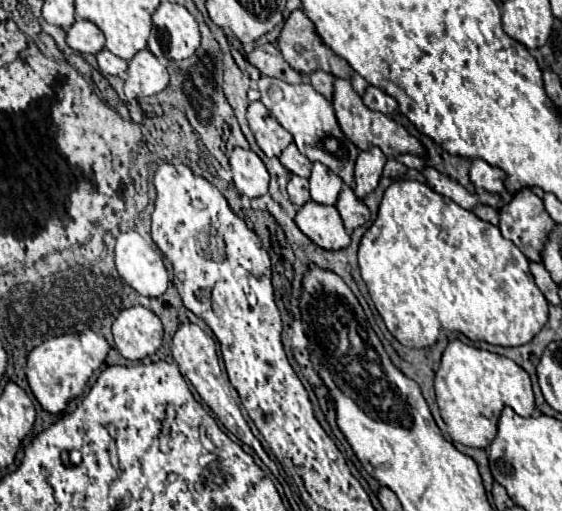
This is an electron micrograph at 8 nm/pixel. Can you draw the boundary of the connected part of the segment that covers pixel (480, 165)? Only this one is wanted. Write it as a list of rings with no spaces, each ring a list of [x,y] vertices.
[[[474,159],[470,167],[470,181],[478,189],[486,189],[492,193],[504,191],[504,173],[498,167],[488,165],[484,159]]]

